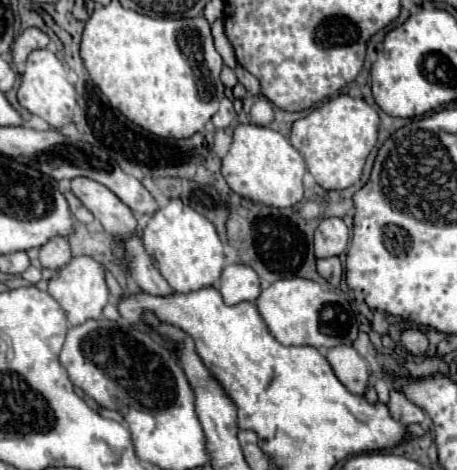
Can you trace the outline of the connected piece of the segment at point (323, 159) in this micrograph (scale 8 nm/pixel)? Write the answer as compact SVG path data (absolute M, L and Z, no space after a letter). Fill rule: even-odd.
M340 94L296 120L290 130L292 146L304 156L310 174L324 190L344 190L360 180L366 156L378 138L378 112L362 98Z

